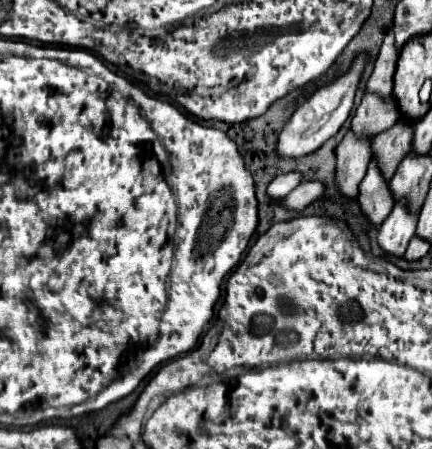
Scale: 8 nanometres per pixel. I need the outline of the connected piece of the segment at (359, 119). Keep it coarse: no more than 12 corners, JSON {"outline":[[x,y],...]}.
{"outline":[[366,93],[352,117],[356,137],[398,121],[394,101]]}

